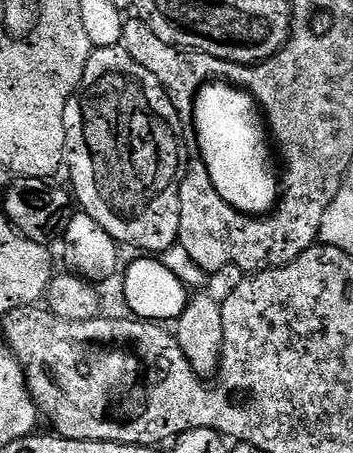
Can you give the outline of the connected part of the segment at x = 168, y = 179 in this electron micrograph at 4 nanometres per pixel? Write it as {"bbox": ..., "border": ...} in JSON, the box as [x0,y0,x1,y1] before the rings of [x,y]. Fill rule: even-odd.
{"bbox":[64,46,189,254],"border":[[[123,46],[114,48],[97,48],[93,51],[88,60],[88,65],[84,71],[84,77],[80,87],[76,90],[76,95],[66,106],[64,115],[64,125],[68,127],[68,137],[66,138],[66,172],[70,177],[72,175],[71,191],[74,193],[74,200],[82,209],[82,212],[89,215],[95,222],[106,230],[118,244],[130,243],[144,254],[163,254],[178,244],[180,238],[180,184],[184,181],[185,172],[189,171],[188,148],[184,145],[184,140],[180,137],[180,123],[182,117],[176,111],[175,103],[166,89],[160,84],[158,78],[145,66],[140,66],[134,60]]]}

